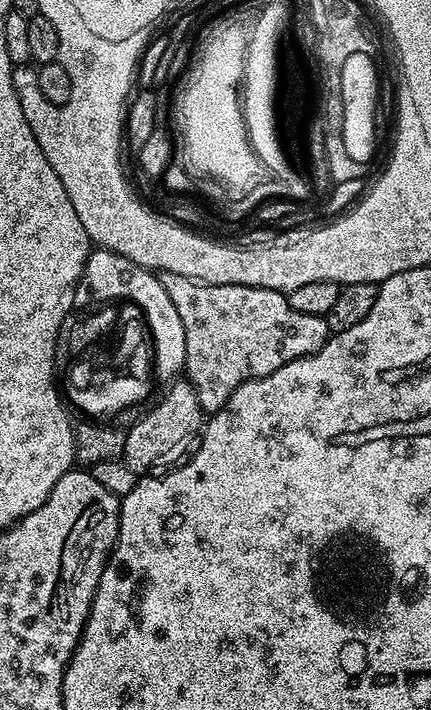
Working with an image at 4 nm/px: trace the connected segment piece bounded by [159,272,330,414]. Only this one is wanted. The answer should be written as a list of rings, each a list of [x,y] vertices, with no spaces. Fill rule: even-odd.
[[[161,272],[159,277],[162,286],[166,286],[166,294],[170,294],[170,299],[174,301],[178,315],[182,317],[182,327],[186,329],[184,372],[188,383],[198,394],[198,402],[205,413],[215,414],[222,406],[226,406],[230,394],[234,394],[234,390],[238,390],[238,386],[245,380],[257,380],[269,376],[274,374],[274,370],[298,358],[313,356],[328,341],[330,333],[327,319],[294,310],[285,293],[237,284],[205,284],[186,278],[182,274],[169,272]],[[224,350],[238,350],[238,364],[236,362],[222,364],[220,358]]]

